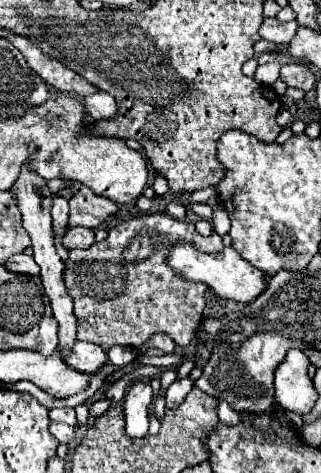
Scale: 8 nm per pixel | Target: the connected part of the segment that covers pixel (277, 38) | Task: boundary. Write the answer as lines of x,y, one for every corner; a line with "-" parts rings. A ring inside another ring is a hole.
266,17
258,29
260,37
266,39
266,41
272,41
272,43
278,43
278,45
286,45
290,43
290,39
294,37
294,31
298,29
298,23
296,21
290,21
290,23
282,23
274,17

